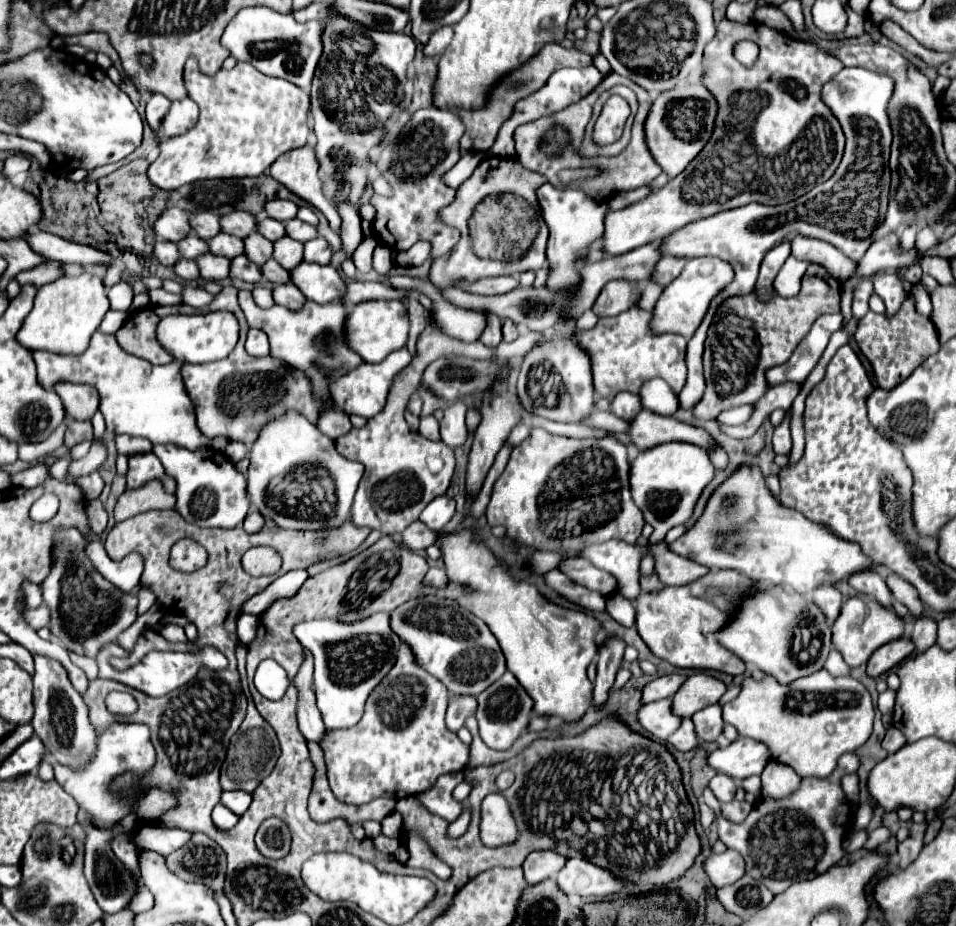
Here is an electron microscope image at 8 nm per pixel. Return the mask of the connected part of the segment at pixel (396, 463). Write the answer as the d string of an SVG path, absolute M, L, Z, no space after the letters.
M425 328L417 338L417 358L413 358L411 364L395 378L385 410L373 416L363 428L353 428L349 434L335 440L335 448L341 456L361 462L365 466L351 508L351 522L355 526L367 526L371 530L379 530L383 536L397 534L405 526L409 526L409 522L415 522L421 510L433 498L443 496L451 484L451 476L455 468L453 450L449 450L443 442L433 442L423 438L419 432L411 432L405 422L407 398L419 386L423 370L425 366L429 366L429 362L447 354L455 354L455 356L467 356L479 360L501 359L501 361L516 363L518 366L527 352L542 338L541 332L533 332L518 337L512 343L502 341L498 347L488 348L481 342L463 344L459 340L445 336L437 328Z

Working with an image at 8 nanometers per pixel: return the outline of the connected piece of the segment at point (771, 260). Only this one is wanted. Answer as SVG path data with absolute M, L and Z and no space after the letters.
M785 240L777 248L769 250L769 254L763 258L761 274L755 286L755 290L761 290L761 298L769 298L769 290L773 290L773 280L789 254L791 254L791 242Z

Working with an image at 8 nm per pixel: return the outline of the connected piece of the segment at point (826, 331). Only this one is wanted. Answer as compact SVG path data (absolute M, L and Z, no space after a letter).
M841 312L819 316L815 320L815 324L811 326L809 334L795 348L789 362L785 362L783 366L775 366L775 368L767 370L767 382L771 386L777 386L779 382L789 382L789 380L803 384L805 378L809 376L809 372L813 370L813 366L817 364L817 360L821 358L823 350L827 348L831 334L835 330L839 330L841 326L843 326Z

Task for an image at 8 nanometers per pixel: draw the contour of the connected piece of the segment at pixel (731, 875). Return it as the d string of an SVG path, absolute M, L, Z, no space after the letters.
M725 850L723 854L711 852L703 862L703 870L709 876L711 884L715 888L721 888L737 882L737 878L745 874L745 862L735 850Z

